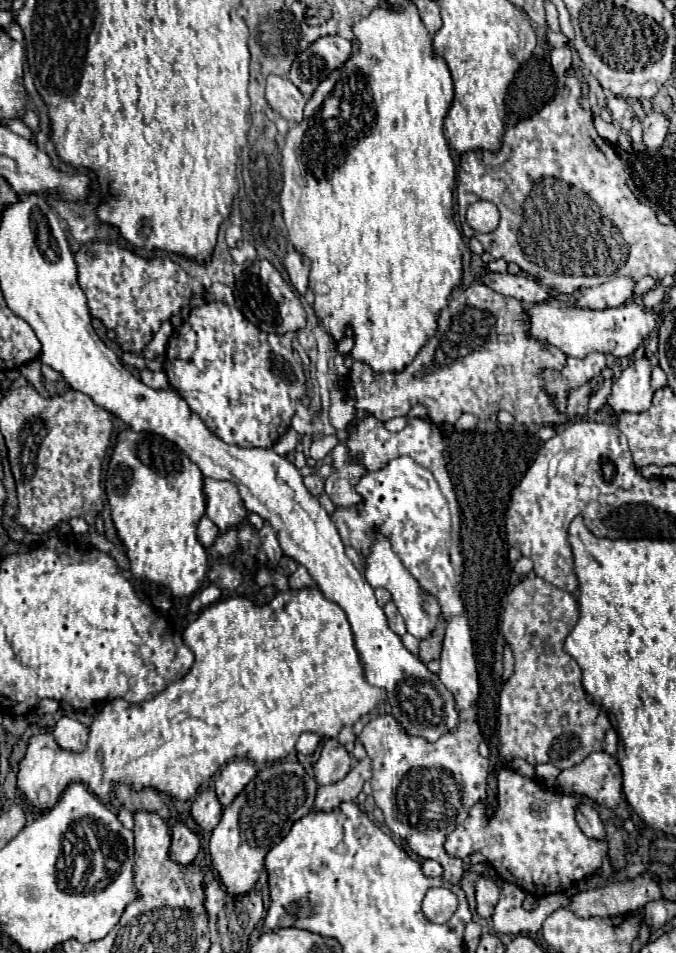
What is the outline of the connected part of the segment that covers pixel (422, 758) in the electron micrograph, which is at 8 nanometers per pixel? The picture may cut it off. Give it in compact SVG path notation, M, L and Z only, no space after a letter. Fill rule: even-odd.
M380 715L362 729L358 741L364 745L372 761L372 795L376 805L382 809L386 817L386 825L390 827L393 838L406 839L408 847L422 859L436 859L444 867L442 877L448 879L450 883L460 883L464 873L464 863L462 859L450 857L444 851L444 839L450 831L454 831L456 825L460 825L466 819L468 807L472 807L480 799L486 799L488 759L484 759L478 753L478 745L482 741L478 723L460 721L454 731L448 731L438 741L430 743L424 737L408 735L406 729L392 715Z

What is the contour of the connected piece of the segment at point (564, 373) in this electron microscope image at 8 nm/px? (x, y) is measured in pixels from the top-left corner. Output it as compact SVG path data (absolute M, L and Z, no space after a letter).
M600 351L588 353L584 359L566 357L564 369L542 369L540 377L544 379L544 391L552 399L552 405L556 411L564 413L568 403L568 393L572 389L578 389L586 383L590 383L594 377L598 377L606 369L606 355Z

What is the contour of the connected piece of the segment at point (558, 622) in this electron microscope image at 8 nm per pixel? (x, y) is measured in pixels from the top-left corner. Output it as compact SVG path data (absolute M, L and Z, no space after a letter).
M540 577L522 579L506 595L503 605L500 629L514 653L516 663L514 675L504 683L500 691L500 753L508 761L524 759L534 767L540 763L554 763L558 769L574 767L576 763L582 763L592 751L602 749L604 733L606 729L610 729L610 719L604 713L602 705L588 701L588 693L580 683L582 673L578 669L578 663L564 651L564 639L580 617L580 605L574 595L552 587Z

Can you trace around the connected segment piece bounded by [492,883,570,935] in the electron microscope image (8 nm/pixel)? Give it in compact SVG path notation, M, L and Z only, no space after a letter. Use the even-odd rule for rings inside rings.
M504 883L500 889L500 901L496 905L496 911L492 915L492 925L496 933L538 933L544 919L554 913L558 907L566 907L570 901L570 895L564 893L552 893L540 899L538 907L532 911L524 911L522 901L526 892L512 883Z

